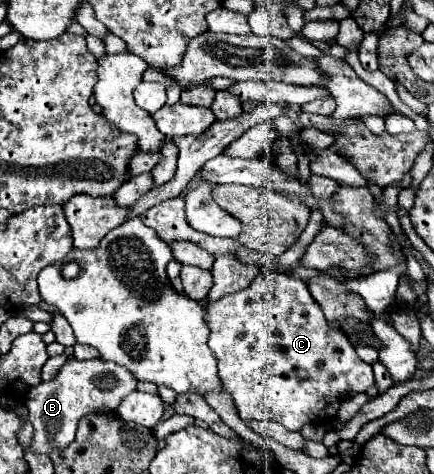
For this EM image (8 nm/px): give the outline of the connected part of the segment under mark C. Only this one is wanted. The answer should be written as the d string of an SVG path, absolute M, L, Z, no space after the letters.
M277 271L259 273L247 289L209 303L205 311L211 329L209 347L219 359L219 377L239 407L241 419L277 421L289 431L299 431L305 423L333 419L345 391L365 393L373 383L371 365L359 359L345 333L327 323L319 303L301 279Z

